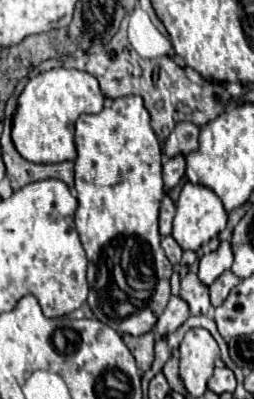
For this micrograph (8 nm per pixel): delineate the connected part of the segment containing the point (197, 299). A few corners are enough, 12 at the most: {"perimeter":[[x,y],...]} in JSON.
{"perimeter":[[196,273],[182,279],[178,297],[188,303],[190,315],[208,315],[212,305],[208,287]]}

